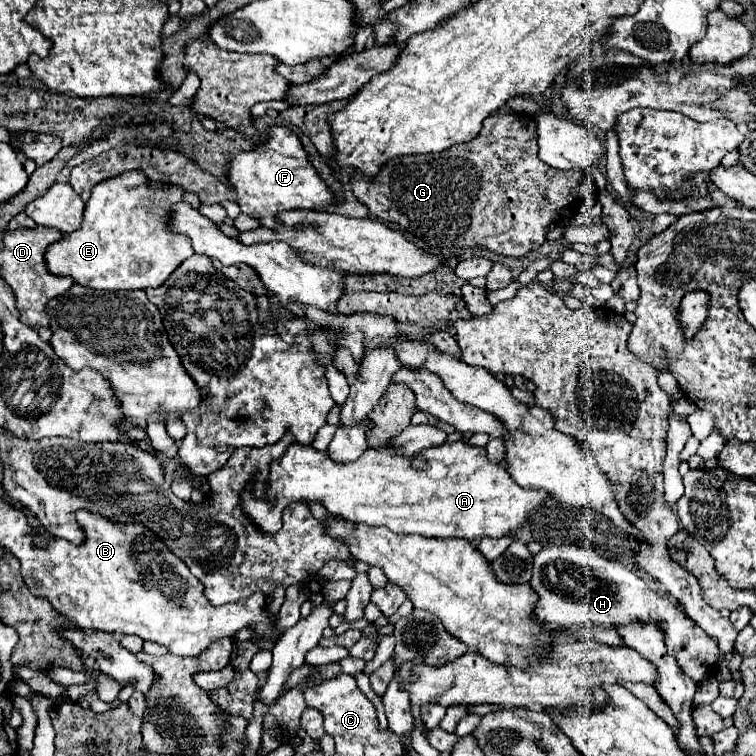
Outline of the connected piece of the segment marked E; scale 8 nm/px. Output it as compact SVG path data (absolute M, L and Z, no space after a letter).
M129 171L115 179L99 183L91 199L85 203L83 223L77 231L63 235L45 251L45 265L51 275L73 277L75 283L91 289L125 291L125 289L149 289L161 287L171 271L175 271L187 257L193 255L191 239L187 235L175 235L167 229L167 213L173 203L183 197L183 187L169 185L167 189L151 189L145 185L145 175L141 171Z

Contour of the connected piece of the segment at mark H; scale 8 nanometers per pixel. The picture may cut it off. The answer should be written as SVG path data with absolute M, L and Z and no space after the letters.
M561 545L561 547L545 547L535 555L533 579L531 587L539 595L535 603L533 615L535 619L557 625L627 625L635 621L655 623L665 633L667 653L673 655L695 683L701 683L705 677L715 673L717 661L721 659L721 651L717 641L711 639L689 615L679 607L679 603L669 601L661 593L649 589L649 585L639 577L639 573L629 571L621 563L599 557L593 549Z

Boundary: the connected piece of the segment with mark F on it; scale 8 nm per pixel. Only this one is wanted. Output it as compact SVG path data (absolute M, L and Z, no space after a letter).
M271 125L267 141L257 143L251 151L237 153L227 163L227 185L235 189L241 213L259 221L261 227L279 227L275 215L285 209L315 209L329 207L333 195L321 181L317 171L307 159L307 151L291 129L283 125Z

